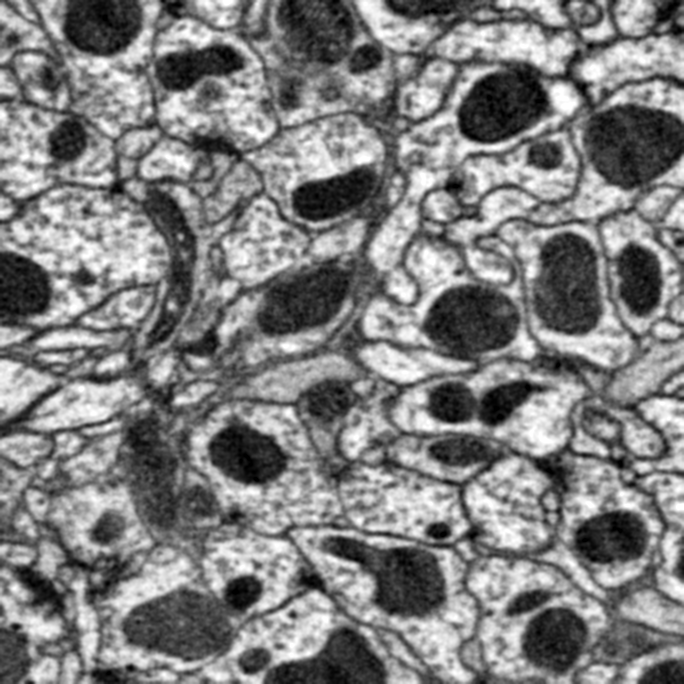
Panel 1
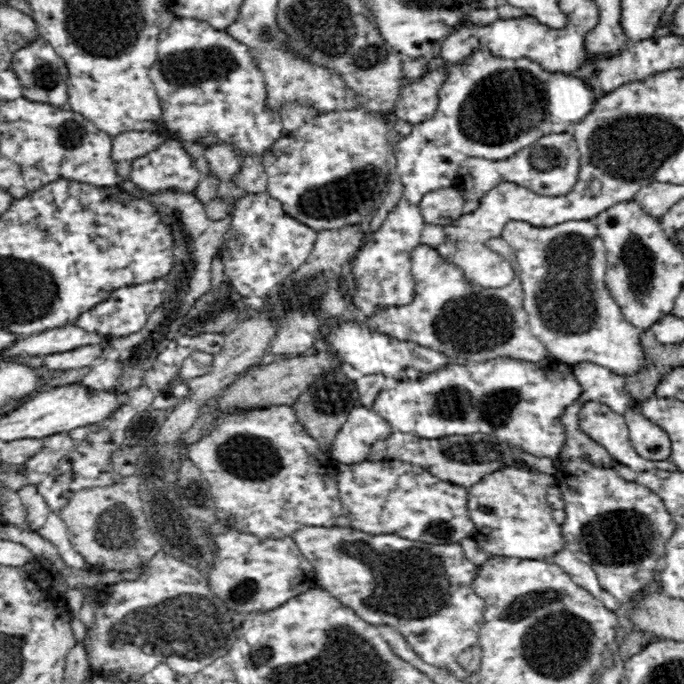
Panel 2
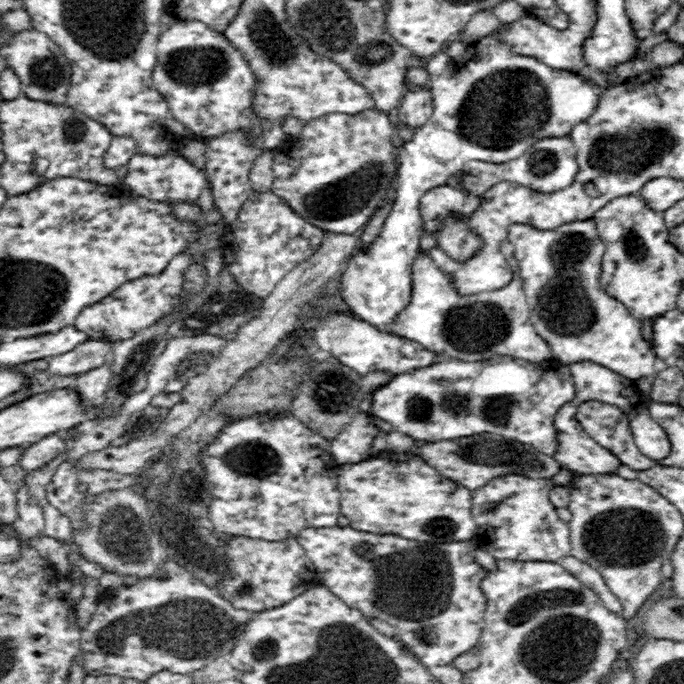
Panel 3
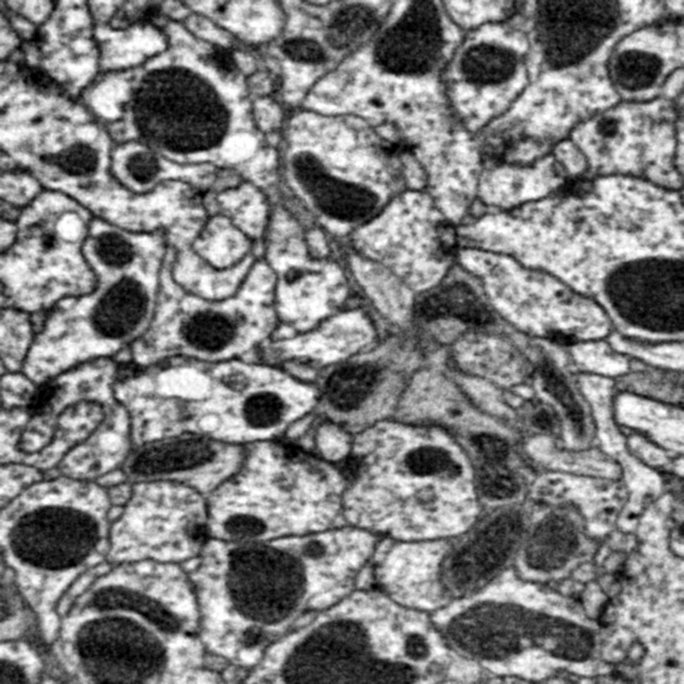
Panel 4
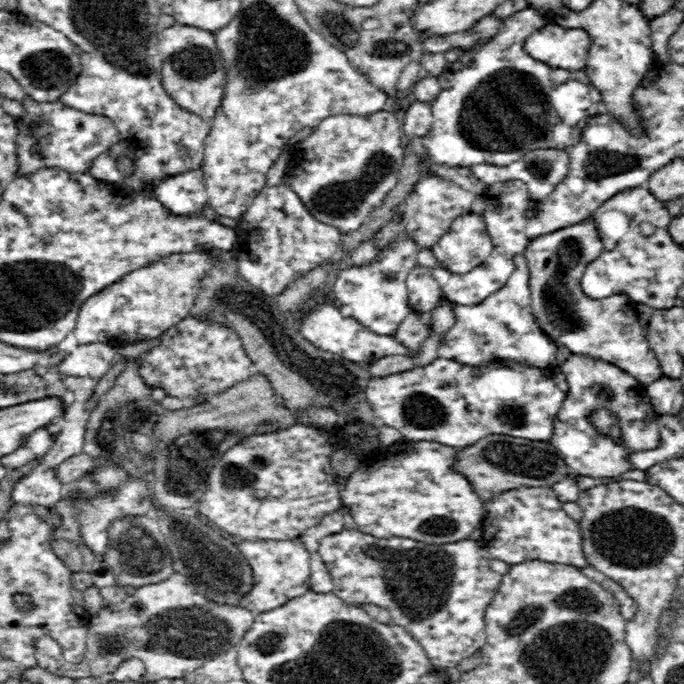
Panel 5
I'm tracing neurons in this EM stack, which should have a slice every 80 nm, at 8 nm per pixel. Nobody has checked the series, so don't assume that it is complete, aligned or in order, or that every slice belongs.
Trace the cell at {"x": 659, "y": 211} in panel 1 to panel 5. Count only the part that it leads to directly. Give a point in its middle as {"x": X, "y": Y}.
{"x": 679, "y": 179}

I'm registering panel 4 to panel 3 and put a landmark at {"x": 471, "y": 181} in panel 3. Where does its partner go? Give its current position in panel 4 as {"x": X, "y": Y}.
{"x": 212, "y": 181}

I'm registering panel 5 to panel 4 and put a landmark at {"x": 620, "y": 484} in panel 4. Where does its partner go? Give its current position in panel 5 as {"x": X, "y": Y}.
{"x": 63, "y": 484}

